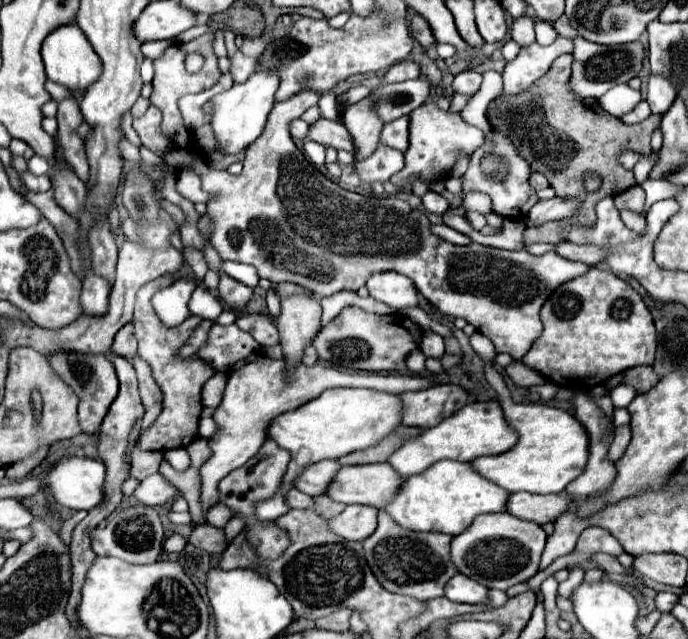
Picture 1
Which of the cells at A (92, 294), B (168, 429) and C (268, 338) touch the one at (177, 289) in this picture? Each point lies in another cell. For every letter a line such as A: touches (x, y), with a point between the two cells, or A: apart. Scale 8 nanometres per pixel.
A: apart
B: touches (159, 316)
C: apart

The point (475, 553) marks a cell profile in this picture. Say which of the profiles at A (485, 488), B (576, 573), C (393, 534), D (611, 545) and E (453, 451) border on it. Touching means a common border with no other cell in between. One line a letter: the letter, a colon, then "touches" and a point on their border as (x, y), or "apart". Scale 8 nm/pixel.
A: touches (476, 517)
B: apart
C: touches (450, 555)
D: touches (532, 576)
E: apart

